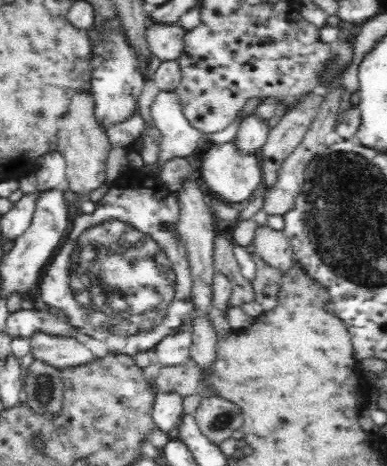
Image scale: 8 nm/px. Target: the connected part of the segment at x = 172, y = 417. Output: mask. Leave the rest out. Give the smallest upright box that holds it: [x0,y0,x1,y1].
[152,393,183,434]

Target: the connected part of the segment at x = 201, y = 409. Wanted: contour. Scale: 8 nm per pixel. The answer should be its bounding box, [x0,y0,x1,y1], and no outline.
[195,395,244,445]

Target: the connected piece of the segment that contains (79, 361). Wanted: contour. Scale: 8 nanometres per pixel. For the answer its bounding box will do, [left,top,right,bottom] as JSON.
[28,332,96,368]

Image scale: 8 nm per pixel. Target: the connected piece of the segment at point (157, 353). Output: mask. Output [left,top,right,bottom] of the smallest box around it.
[153,327,192,366]

